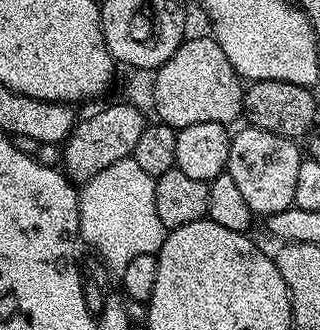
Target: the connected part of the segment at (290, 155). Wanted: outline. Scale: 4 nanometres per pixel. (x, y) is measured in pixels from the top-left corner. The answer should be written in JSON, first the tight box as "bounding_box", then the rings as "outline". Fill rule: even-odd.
{"bounding_box":[226,126,304,218],"outline":[[[242,126],[238,133],[235,131],[231,135],[226,172],[232,174],[242,197],[259,217],[269,218],[294,207],[296,177],[304,159],[303,153],[298,153],[294,144],[297,143],[291,137],[253,126]]]}

